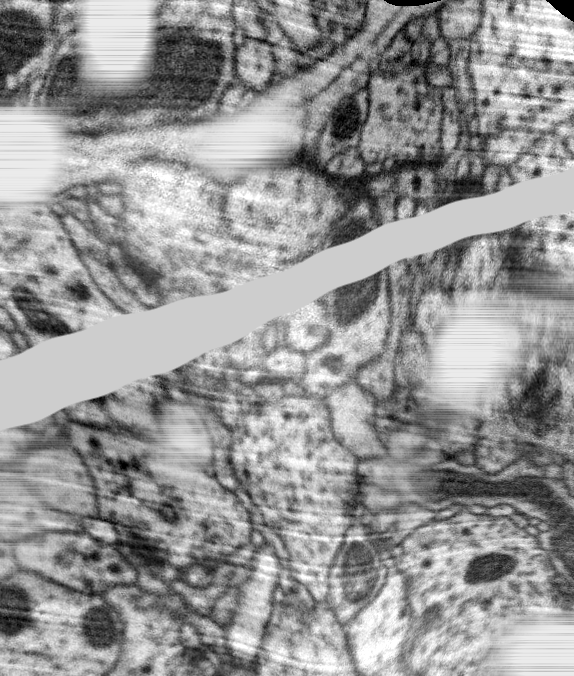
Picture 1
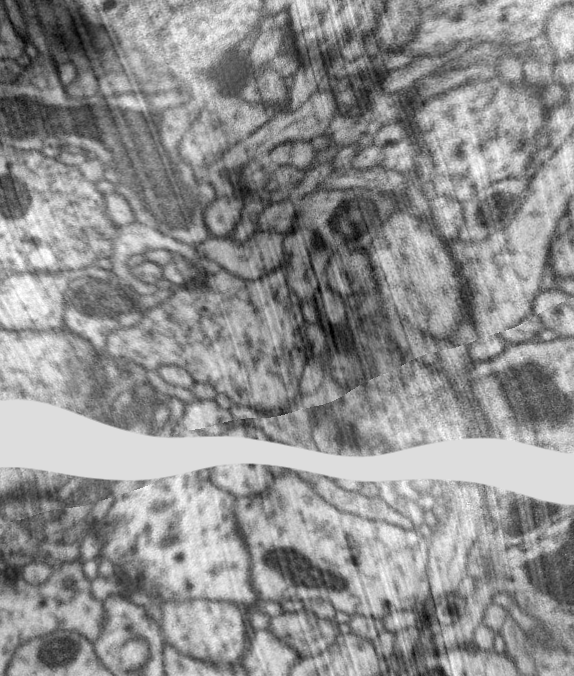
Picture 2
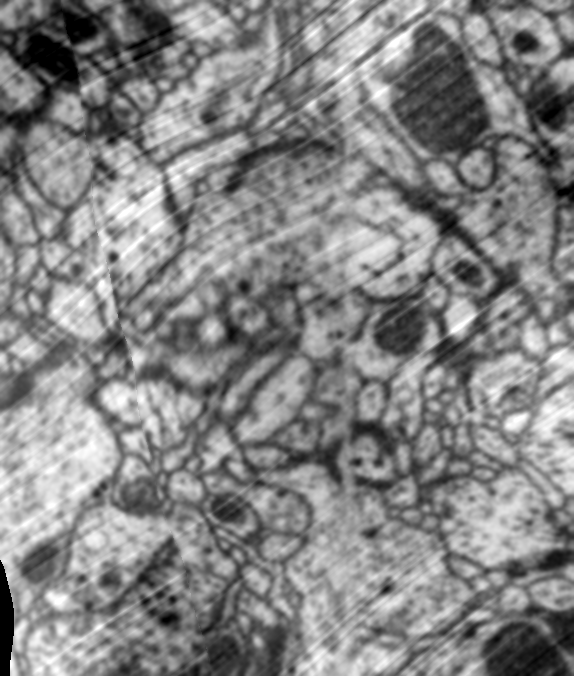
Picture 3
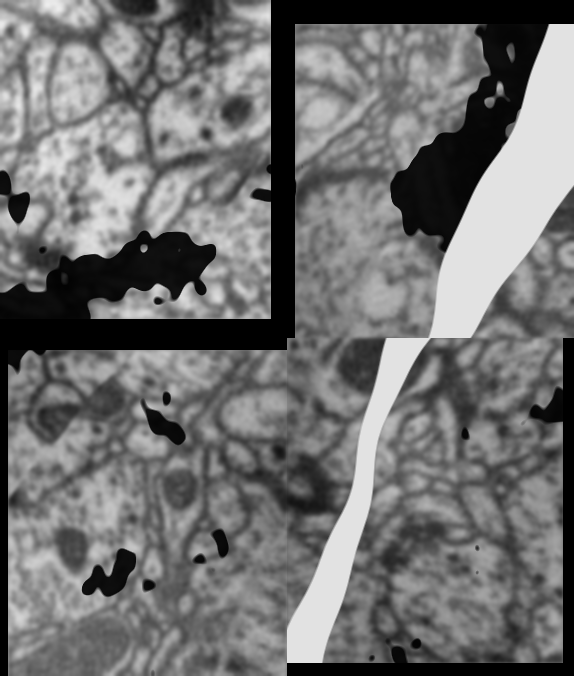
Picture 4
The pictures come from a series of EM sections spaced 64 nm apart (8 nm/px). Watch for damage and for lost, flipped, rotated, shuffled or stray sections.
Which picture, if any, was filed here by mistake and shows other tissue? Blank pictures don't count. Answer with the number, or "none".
none

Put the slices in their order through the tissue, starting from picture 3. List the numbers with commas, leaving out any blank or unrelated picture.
3, 4, 1, 2

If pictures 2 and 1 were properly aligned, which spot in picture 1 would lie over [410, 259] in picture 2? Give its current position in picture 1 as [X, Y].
[303, 215]

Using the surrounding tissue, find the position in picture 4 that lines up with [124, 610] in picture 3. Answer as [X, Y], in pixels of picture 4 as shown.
[37, 520]

